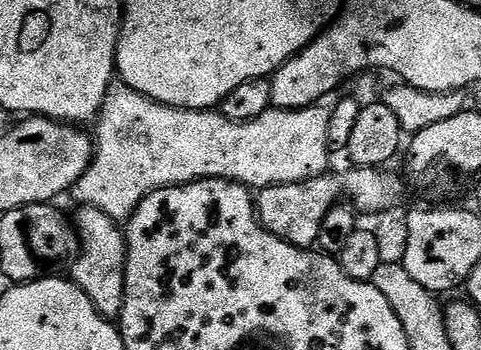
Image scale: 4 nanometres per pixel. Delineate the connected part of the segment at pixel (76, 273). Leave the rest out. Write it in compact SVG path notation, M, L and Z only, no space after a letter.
M80 206L77 209L74 225L76 228L76 237L80 239L80 253L76 256L76 261L70 267L71 281L76 283L76 287L94 304L94 308L99 314L109 320L119 319L124 303L124 293L126 292L126 260L128 259L128 239L121 223L114 221L106 212L100 212L93 206Z

